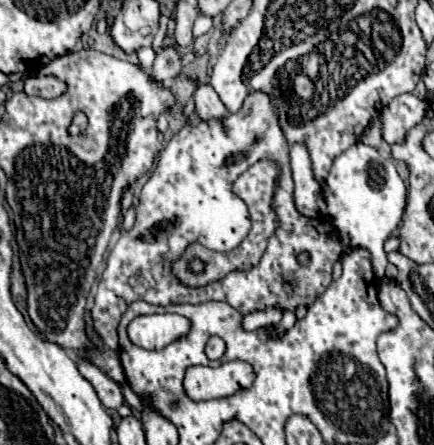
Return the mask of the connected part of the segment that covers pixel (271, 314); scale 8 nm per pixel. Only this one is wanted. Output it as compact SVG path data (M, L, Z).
M278 308L252 312L252 314L246 314L242 318L242 328L244 330L258 330L258 328L264 328L264 326L280 322L280 318L282 318L282 310L278 310Z

